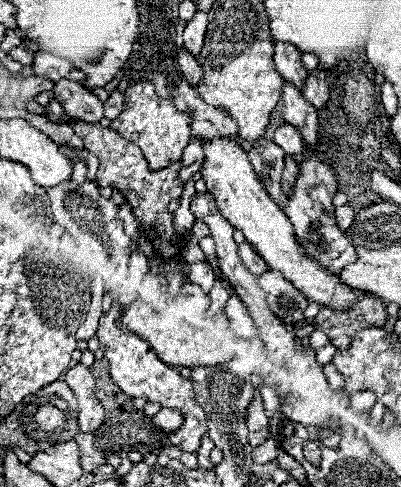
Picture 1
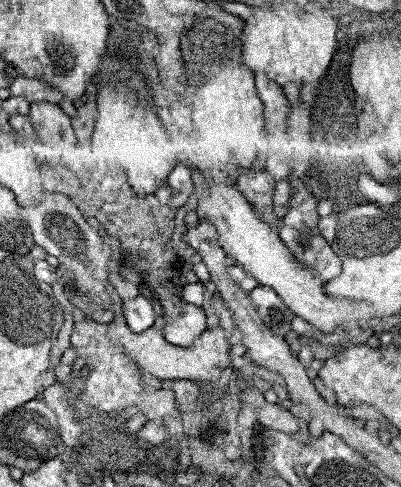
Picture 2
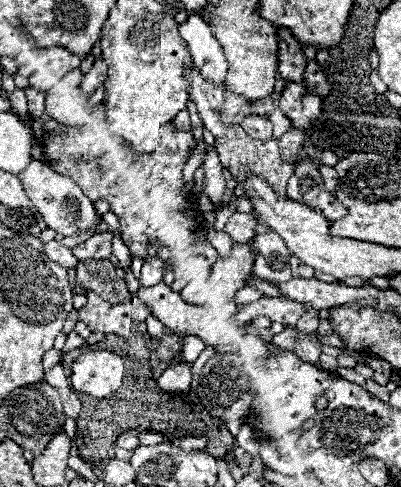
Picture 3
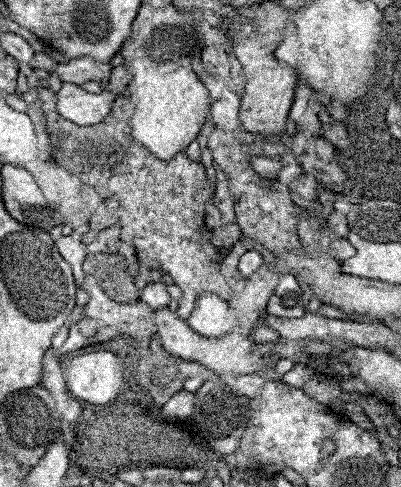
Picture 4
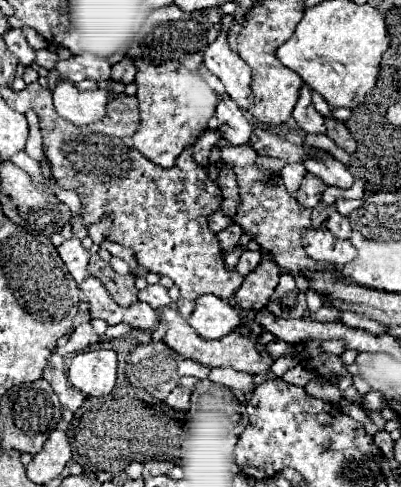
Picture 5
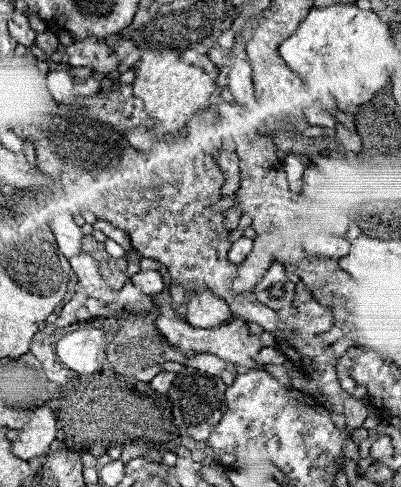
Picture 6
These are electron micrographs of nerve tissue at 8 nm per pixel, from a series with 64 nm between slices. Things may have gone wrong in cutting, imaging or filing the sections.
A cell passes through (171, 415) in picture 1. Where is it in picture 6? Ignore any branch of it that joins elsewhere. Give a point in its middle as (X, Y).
(161, 382)

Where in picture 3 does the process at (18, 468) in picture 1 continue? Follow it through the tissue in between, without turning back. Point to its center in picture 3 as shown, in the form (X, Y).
(12, 477)

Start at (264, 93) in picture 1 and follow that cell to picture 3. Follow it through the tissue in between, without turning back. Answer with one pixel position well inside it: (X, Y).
(250, 44)

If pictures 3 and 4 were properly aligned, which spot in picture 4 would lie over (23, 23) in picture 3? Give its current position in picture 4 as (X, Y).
(46, 34)

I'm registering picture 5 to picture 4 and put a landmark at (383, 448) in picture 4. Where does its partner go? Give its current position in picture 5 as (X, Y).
(379, 440)

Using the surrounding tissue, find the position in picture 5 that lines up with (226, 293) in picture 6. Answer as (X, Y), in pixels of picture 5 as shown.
(238, 305)

